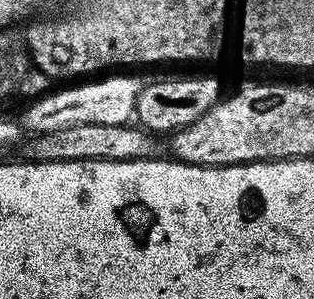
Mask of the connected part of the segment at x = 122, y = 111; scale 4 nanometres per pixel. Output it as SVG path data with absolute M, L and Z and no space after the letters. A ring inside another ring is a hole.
M103 75L98 79L87 79L77 85L75 83L72 89L63 89L60 93L54 91L48 92L46 95L32 100L31 105L23 113L23 121L21 125L24 130L32 129L32 134L38 135L48 133L49 131L57 131L65 127L73 127L77 123L109 123L110 125L125 125L128 124L136 116L135 100L139 97L141 81L135 77L109 77L113 75Z

